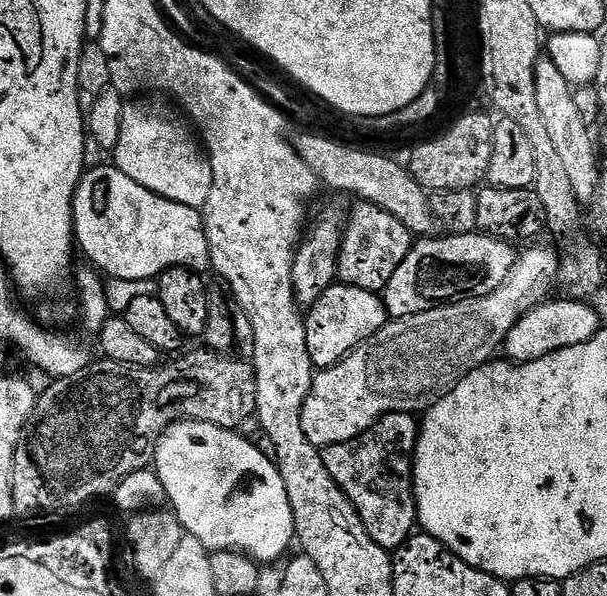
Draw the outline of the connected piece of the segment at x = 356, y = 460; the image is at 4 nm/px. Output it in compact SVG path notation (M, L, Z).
M384 412L375 425L349 442L322 449L325 470L347 495L369 538L377 546L398 550L417 528L413 460L420 421L409 412Z

